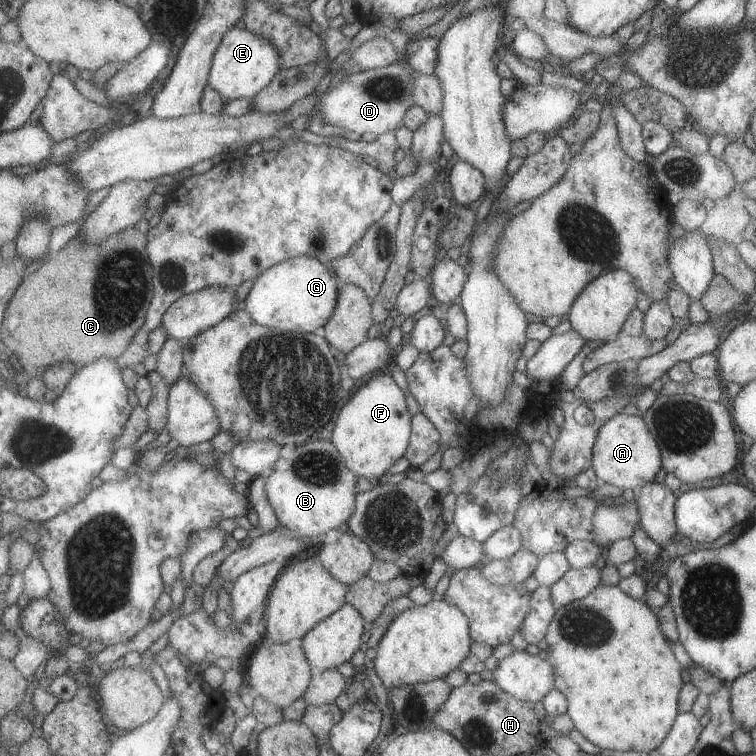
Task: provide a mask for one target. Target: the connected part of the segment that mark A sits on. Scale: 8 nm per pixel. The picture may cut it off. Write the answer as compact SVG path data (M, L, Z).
M620 412L600 428L594 446L592 468L602 483L634 492L655 480L662 468L662 460L659 445L650 435L642 415L629 416Z

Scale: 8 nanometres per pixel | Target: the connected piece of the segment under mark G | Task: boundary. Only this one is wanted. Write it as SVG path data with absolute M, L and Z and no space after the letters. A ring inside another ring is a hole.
M297 257L262 274L254 283L244 308L261 326L298 334L314 333L318 328L324 329L337 312L341 298L340 280L332 266L317 257Z

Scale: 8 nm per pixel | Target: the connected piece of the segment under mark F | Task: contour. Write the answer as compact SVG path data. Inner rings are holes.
M379 372L370 379L357 393L353 395L349 404L344 408L342 416L336 422L332 440L335 442L341 454L346 458L347 464L354 473L367 477L373 481L384 481L387 472L400 460L405 458L406 452L410 449L413 436L413 417L406 402L404 388L394 380L390 374Z

